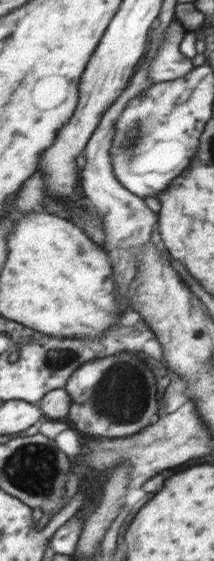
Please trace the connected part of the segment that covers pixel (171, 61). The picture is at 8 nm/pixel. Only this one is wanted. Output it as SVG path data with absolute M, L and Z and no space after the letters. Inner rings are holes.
M173 20L165 33L161 48L149 63L149 78L153 83L180 79L195 68L192 60L179 50L186 33L182 24Z

